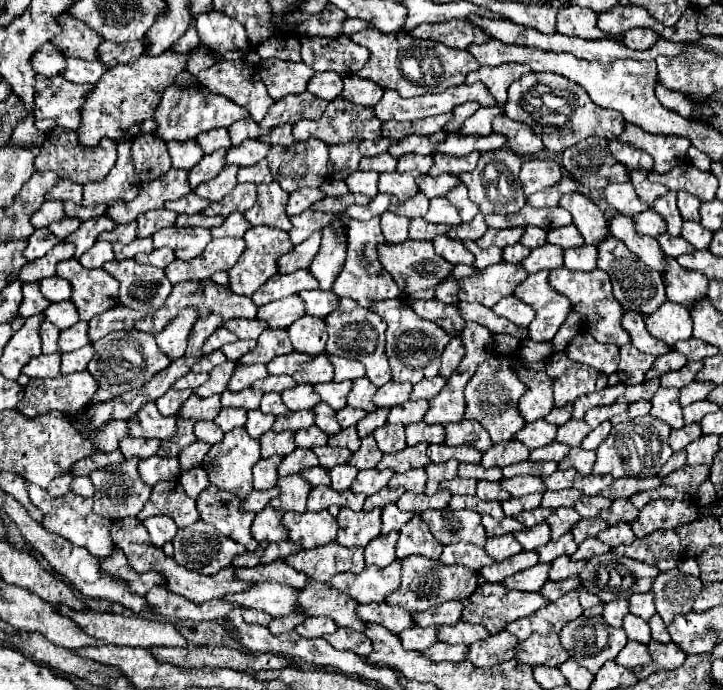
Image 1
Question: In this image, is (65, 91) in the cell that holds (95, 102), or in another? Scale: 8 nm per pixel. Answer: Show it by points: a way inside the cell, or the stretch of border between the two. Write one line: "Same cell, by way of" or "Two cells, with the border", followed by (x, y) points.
Two cells, with the border (76, 131), (80, 128), (81, 125), (81, 106), (84, 106), (85, 98), (88, 96), (88, 93), (93, 89), (93, 86)

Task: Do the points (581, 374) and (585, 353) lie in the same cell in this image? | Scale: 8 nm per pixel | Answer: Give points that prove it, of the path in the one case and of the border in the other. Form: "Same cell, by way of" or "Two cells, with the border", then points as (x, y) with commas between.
Two cells, with the border (566, 351), (574, 361), (584, 365), (591, 365), (594, 369), (599, 369), (602, 373), (605, 373), (605, 376), (608, 376)

